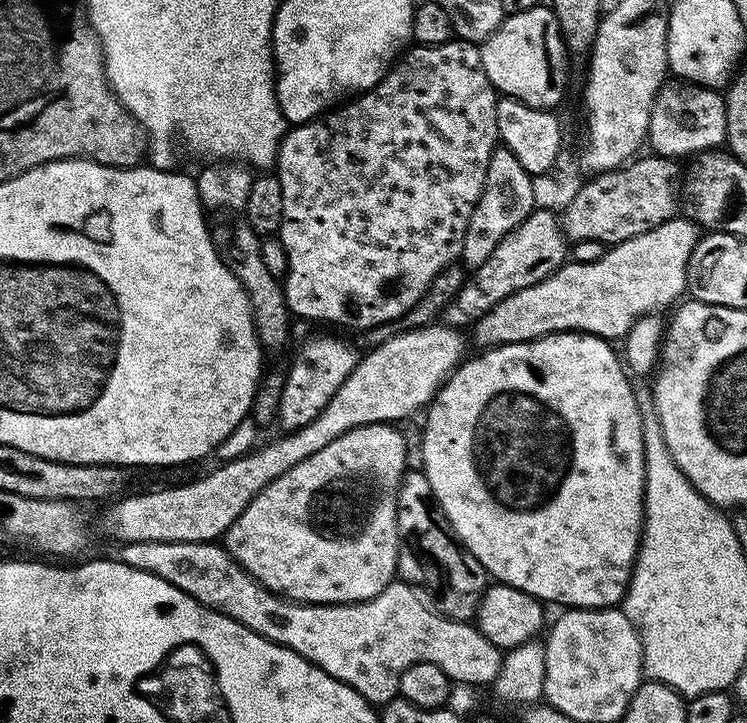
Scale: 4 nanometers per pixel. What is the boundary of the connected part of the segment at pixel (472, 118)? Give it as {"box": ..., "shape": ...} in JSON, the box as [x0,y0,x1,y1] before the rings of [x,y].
{"box":[274,38,498,330],"shape":[[[453,38],[438,46],[409,47],[397,59],[396,63],[389,68],[387,74],[368,92],[363,93],[359,98],[352,98],[347,102],[341,103],[339,106],[325,112],[324,115],[316,117],[315,120],[308,120],[305,124],[289,127],[288,131],[284,133],[283,140],[280,141],[280,149],[276,152],[274,175],[280,179],[280,185],[282,186],[282,222],[280,223],[278,239],[282,242],[282,246],[286,250],[286,258],[288,259],[288,272],[282,277],[284,300],[288,303],[288,311],[293,317],[301,316],[304,320],[325,320],[328,324],[345,324],[348,328],[361,328],[361,330],[367,330],[377,324],[392,324],[402,319],[422,299],[428,287],[436,281],[436,275],[439,272],[447,268],[448,265],[457,263],[460,260],[460,247],[464,241],[464,235],[468,232],[468,223],[474,214],[474,206],[484,189],[486,170],[490,166],[492,151],[498,146],[498,137],[496,135],[497,99],[498,93],[496,89],[492,87],[490,78],[486,78],[486,70],[482,70],[482,58],[480,57],[479,47],[475,43]]]}

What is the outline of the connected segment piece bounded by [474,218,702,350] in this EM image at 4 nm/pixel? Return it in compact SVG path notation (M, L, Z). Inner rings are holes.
M673 218L654 226L654 230L646 230L646 234L638 234L620 244L611 245L604 251L602 258L594 262L564 263L557 272L550 274L542 282L526 286L526 290L511 292L498 306L494 306L481 320L476 321L474 331L477 342L481 344L479 347L487 350L498 348L501 344L521 344L561 332L603 336L609 342L619 341L627 336L636 320L659 313L659 308L671 309L685 295L688 288L688 263L701 235L696 222Z

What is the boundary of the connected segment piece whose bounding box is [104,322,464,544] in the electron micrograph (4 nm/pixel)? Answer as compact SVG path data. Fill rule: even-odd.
M440 322L394 332L386 342L373 345L368 350L370 352L357 361L346 382L314 422L295 429L291 434L284 434L281 440L265 448L257 447L235 460L221 463L221 468L206 473L193 484L180 484L177 488L160 488L157 492L142 492L138 496L125 495L117 499L108 506L113 508L104 512L105 530L124 544L219 541L238 514L246 510L248 503L271 480L278 479L286 474L286 470L298 466L298 462L325 449L335 438L362 425L400 422L396 420L427 407L463 359L464 342L457 332L455 327Z

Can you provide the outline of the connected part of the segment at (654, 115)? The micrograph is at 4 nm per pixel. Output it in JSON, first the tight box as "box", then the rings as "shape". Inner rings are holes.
{"box":[647,82,728,158],"shape":[[[687,82],[665,83],[650,114],[647,143],[652,144],[651,151],[657,156],[692,158],[708,149],[719,149],[728,139],[724,101],[725,97],[715,88]]]}

